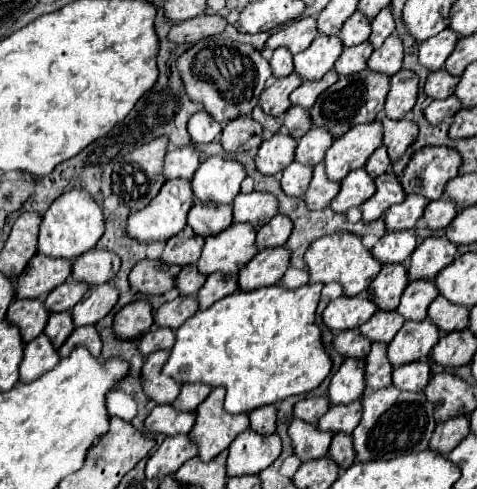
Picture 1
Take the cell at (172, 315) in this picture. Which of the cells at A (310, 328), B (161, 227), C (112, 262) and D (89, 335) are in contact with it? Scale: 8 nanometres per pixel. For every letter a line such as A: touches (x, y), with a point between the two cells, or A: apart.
A: touches (187, 319)
B: apart
C: apart
D: apart

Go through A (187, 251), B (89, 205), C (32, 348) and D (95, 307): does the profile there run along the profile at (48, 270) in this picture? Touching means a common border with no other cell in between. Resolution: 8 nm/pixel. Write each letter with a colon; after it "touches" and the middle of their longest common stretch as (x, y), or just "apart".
A: apart
B: touches (54, 256)
C: apart
D: apart

